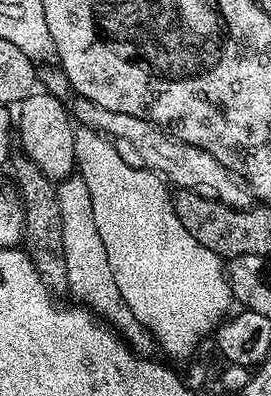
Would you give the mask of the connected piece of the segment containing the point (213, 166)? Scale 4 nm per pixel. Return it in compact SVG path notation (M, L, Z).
M81 102L75 116L87 128L94 128L103 136L109 137L119 150L123 162L136 168L145 168L148 172L163 174L166 181L179 184L183 190L192 190L210 196L212 200L222 200L239 208L248 208L251 204L251 193L248 184L236 176L223 162L219 162L207 150L185 144L169 135L164 128L159 128L149 120L135 118L131 114L119 114L98 104Z

